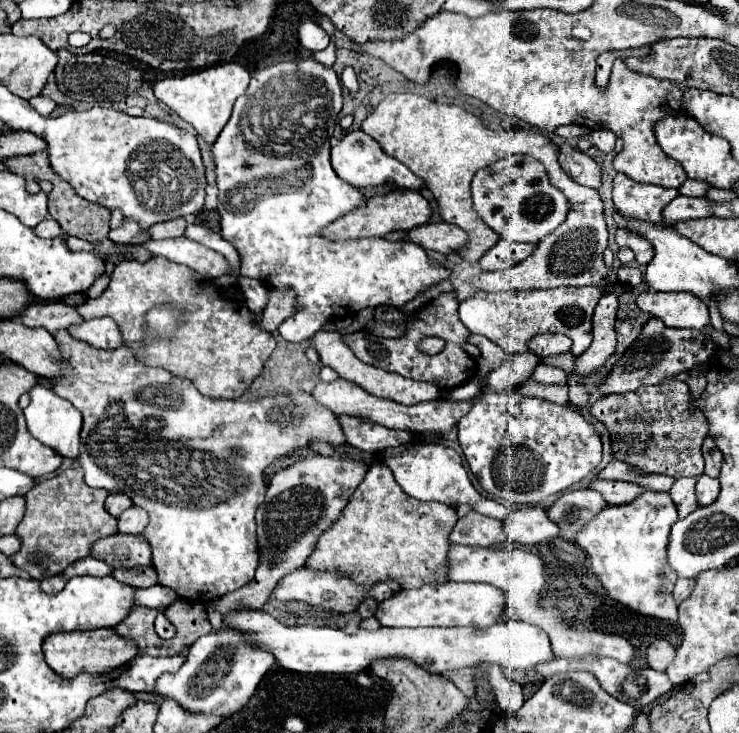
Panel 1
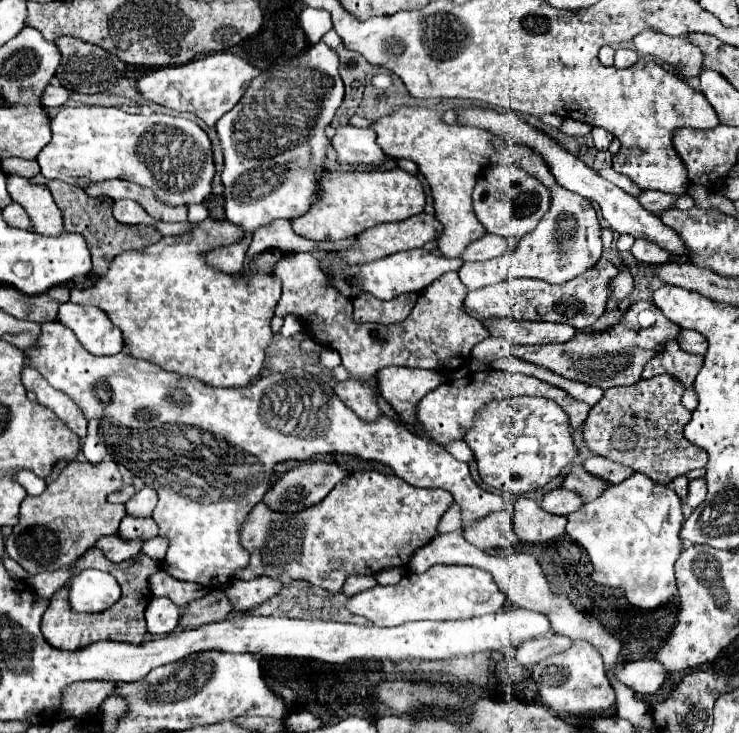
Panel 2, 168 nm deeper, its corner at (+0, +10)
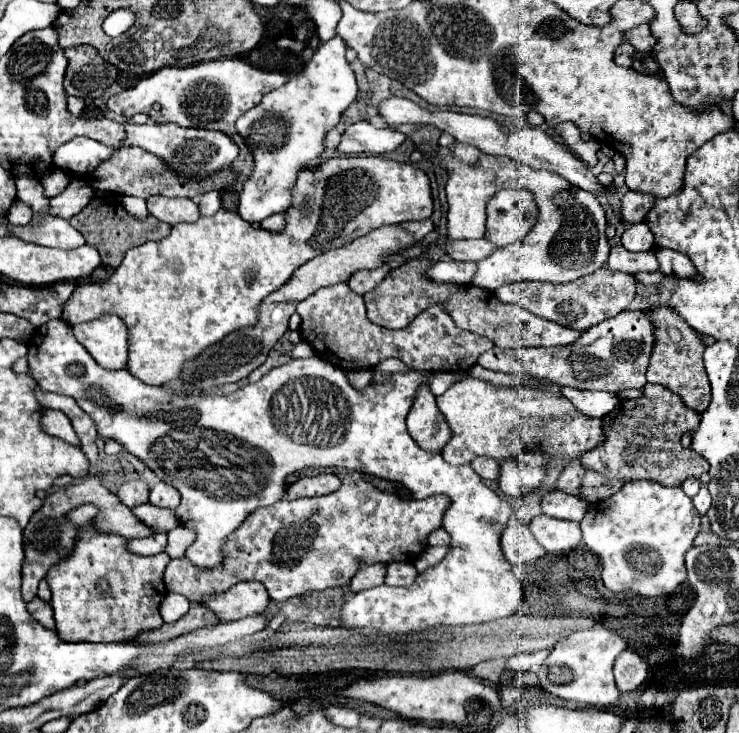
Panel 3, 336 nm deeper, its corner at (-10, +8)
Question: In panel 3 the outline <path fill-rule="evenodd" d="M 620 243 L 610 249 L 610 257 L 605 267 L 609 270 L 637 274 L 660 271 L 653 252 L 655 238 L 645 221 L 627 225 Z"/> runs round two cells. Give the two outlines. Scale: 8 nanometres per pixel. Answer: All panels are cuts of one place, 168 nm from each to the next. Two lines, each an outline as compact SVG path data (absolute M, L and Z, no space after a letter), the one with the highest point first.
M645 221L627 225L620 238L621 246L634 253L646 252L655 247L655 238Z
M621 244L610 249L610 257L605 267L612 271L632 275L641 272L654 273L660 271L660 266L657 263L653 249L646 252L634 253L626 250Z

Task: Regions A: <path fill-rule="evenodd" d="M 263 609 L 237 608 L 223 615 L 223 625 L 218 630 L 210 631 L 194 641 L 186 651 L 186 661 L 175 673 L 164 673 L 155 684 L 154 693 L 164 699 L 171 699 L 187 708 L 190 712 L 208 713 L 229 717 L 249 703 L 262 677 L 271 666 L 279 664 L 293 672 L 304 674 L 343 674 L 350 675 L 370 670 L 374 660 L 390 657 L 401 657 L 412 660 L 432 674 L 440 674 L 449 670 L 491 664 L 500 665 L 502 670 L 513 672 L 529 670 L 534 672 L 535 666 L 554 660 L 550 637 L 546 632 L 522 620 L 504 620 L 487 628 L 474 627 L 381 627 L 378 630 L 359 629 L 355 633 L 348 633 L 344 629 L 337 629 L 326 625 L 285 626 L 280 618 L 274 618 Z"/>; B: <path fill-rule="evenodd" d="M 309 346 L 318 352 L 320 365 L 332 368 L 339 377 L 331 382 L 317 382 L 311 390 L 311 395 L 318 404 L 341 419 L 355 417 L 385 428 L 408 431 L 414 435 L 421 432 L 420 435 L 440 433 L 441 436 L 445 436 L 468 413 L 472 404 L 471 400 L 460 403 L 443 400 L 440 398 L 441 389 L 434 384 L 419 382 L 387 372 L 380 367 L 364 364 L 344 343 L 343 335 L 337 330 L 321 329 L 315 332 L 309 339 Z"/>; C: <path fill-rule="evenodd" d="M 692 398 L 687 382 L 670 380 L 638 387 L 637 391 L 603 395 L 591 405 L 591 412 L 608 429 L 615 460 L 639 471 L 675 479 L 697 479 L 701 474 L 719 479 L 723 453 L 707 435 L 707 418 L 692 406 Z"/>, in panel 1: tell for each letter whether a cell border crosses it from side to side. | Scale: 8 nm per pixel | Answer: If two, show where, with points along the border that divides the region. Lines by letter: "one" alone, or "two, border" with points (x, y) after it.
A: two, border (223, 626), (249, 632), (252, 635), (251, 640), (268, 651), (276, 663)
B: two, border (339, 377), (354, 381), (377, 397), (401, 404), (410, 405), (439, 398)
C: two, border (707, 435), (700, 447), (704, 460), (703, 473)

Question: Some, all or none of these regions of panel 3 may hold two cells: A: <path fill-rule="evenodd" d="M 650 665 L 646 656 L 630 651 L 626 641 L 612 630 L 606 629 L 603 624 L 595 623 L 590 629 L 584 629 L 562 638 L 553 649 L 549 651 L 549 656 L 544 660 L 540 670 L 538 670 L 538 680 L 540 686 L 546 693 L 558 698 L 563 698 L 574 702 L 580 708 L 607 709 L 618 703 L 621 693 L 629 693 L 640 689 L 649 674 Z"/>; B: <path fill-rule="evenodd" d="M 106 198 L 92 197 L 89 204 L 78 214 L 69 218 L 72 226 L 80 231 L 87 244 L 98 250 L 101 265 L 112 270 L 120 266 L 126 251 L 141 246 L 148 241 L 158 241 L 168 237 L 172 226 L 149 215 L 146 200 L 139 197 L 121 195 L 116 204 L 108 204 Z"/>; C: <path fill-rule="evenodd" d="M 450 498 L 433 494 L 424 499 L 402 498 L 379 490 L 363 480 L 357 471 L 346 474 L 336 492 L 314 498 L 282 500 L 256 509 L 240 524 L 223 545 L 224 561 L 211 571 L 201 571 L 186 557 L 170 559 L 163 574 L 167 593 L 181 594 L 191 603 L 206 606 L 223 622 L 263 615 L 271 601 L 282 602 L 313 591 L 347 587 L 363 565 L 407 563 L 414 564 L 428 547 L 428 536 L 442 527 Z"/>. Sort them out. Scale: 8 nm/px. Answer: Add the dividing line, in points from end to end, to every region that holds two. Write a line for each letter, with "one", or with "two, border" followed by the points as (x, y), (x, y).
A: two, border (628, 648), (615, 658), (612, 667), (615, 684), (621, 692)
B: two, border (119, 200), (120, 204), (135, 217), (142, 218), (148, 214)
C: two, border (271, 600), (259, 581), (245, 580), (232, 585), (222, 593), (207, 597), (203, 602)

